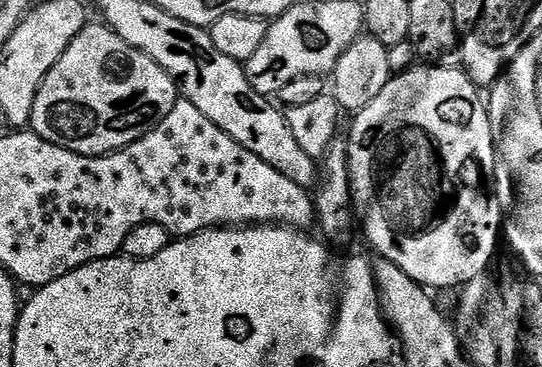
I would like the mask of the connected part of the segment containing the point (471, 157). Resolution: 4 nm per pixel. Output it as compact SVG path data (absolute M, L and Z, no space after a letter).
M414 65L408 71L394 74L388 85L367 105L362 111L352 116L353 124L349 127L349 139L347 138L347 152L349 157L349 185L353 190L353 209L359 220L359 227L365 230L369 243L378 252L380 258L391 261L407 273L416 283L420 283L426 289L433 287L460 288L462 284L473 277L488 272L489 262L497 251L497 239L499 243L499 219L493 216L494 204L491 195L485 192L485 162L492 160L495 155L495 144L489 129L489 117L483 106L483 99L479 94L477 84L469 80L464 70L453 65Z

